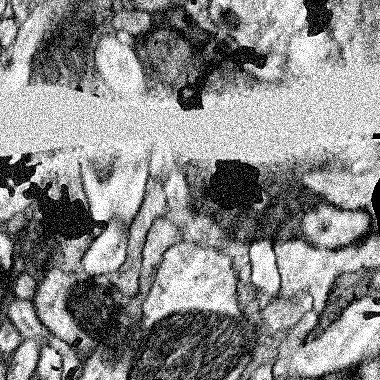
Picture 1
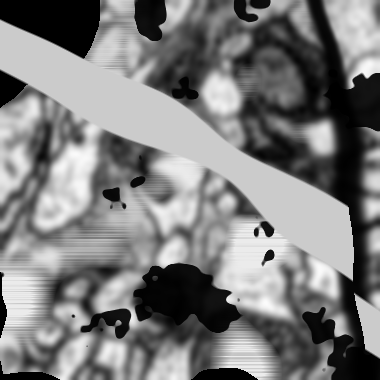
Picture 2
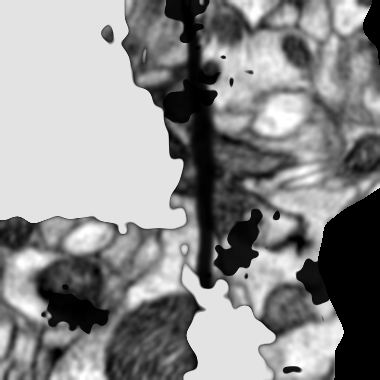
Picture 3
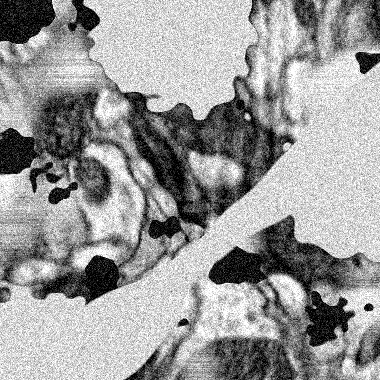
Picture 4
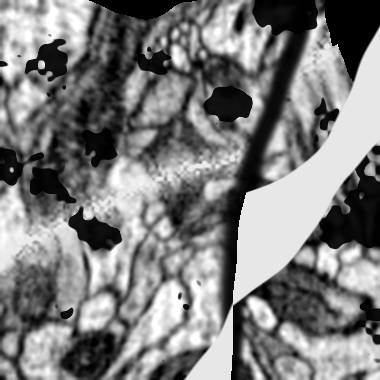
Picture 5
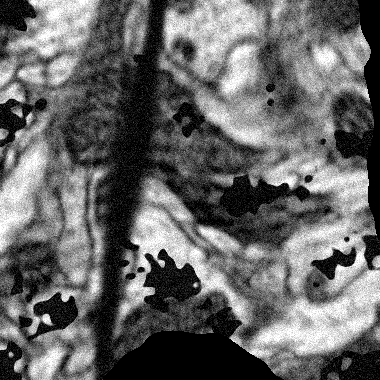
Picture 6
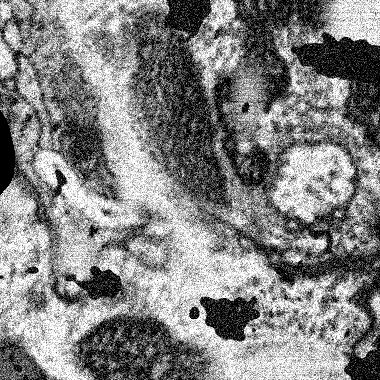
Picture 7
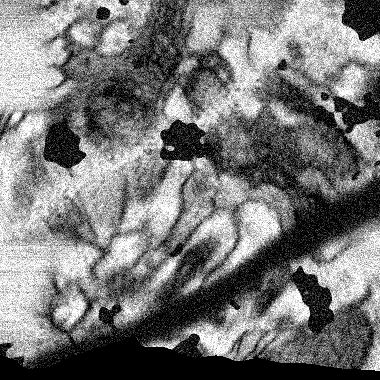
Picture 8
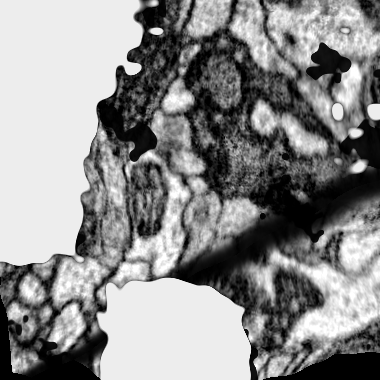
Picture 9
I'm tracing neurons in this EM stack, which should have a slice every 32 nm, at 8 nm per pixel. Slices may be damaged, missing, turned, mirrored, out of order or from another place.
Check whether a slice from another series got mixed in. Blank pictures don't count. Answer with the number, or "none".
7

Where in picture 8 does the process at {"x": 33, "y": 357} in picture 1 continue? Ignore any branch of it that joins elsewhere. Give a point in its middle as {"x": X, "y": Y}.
{"x": 74, "y": 303}

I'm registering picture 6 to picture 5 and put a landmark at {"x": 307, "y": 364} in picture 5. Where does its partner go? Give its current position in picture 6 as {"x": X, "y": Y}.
{"x": 282, "y": 269}

